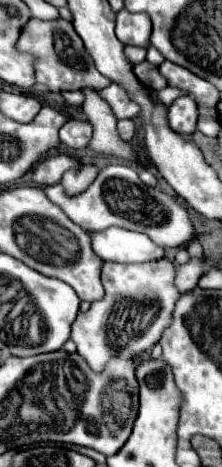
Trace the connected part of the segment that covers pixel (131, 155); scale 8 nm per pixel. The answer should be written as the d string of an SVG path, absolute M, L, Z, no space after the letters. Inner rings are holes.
M83 90L85 92L85 104L83 112L87 114L89 122L93 124L93 138L89 142L89 150L99 154L111 154L129 162L139 162L137 150L131 142L121 140L117 132L117 118L111 110L111 106L95 92L95 90Z

